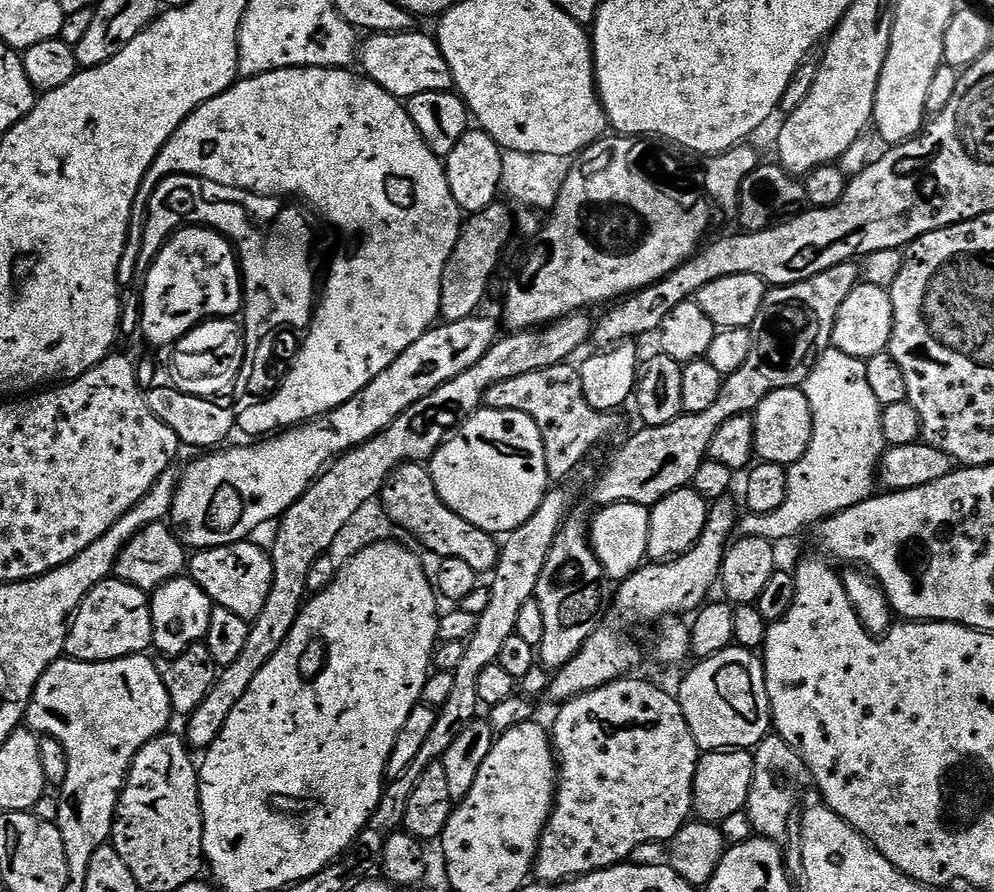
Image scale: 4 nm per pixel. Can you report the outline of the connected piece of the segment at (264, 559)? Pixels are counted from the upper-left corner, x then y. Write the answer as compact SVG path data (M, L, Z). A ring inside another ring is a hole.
M253 542L227 544L217 548L199 549L189 559L186 568L190 578L207 595L218 608L231 610L238 618L253 621L262 614L266 598L272 585L272 558Z

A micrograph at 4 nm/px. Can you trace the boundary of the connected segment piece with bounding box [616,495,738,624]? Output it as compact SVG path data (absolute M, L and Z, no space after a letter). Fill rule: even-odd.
M726 495L721 500L711 501L706 530L702 530L702 538L686 554L667 562L645 563L635 574L619 581L617 588L620 589L616 592L618 619L636 624L639 620L659 622L666 616L683 617L684 612L695 613L709 599L708 591L717 587L724 554L738 528L736 504L732 499L731 495Z

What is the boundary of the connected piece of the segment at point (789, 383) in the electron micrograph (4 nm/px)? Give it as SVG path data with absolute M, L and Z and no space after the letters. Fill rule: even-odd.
M849 262L830 266L830 270L822 270L822 274L814 274L814 278L806 278L797 284L776 286L765 295L764 305L753 322L752 349L750 358L734 374L730 374L722 386L722 394L718 394L718 402L702 414L680 415L677 420L666 426L654 426L653 428L641 427L612 457L608 465L600 472L596 485L592 488L592 500L596 506L609 504L643 504L651 506L666 498L666 494L674 494L679 488L687 488L691 485L694 474L698 474L698 466L708 455L708 447L719 428L729 418L735 416L747 416L755 413L756 407L774 390L786 390L787 388L799 388L808 381L808 371L816 365L818 358L832 343L832 331L834 322L838 318L838 310L842 302L853 292L861 279L859 263Z

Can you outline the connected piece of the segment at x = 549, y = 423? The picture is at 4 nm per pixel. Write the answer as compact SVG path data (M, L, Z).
M563 363L557 367L524 374L496 383L484 395L483 405L490 409L518 410L534 419L546 450L546 470L552 482L564 482L568 475L611 433L622 431L626 420L621 413L602 413L586 401L579 369Z

